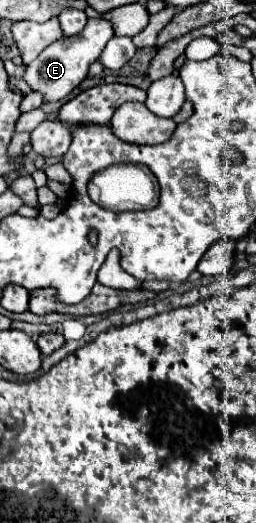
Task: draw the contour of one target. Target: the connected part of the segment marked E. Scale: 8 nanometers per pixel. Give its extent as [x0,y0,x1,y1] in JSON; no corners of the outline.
[24,18,114,104]

